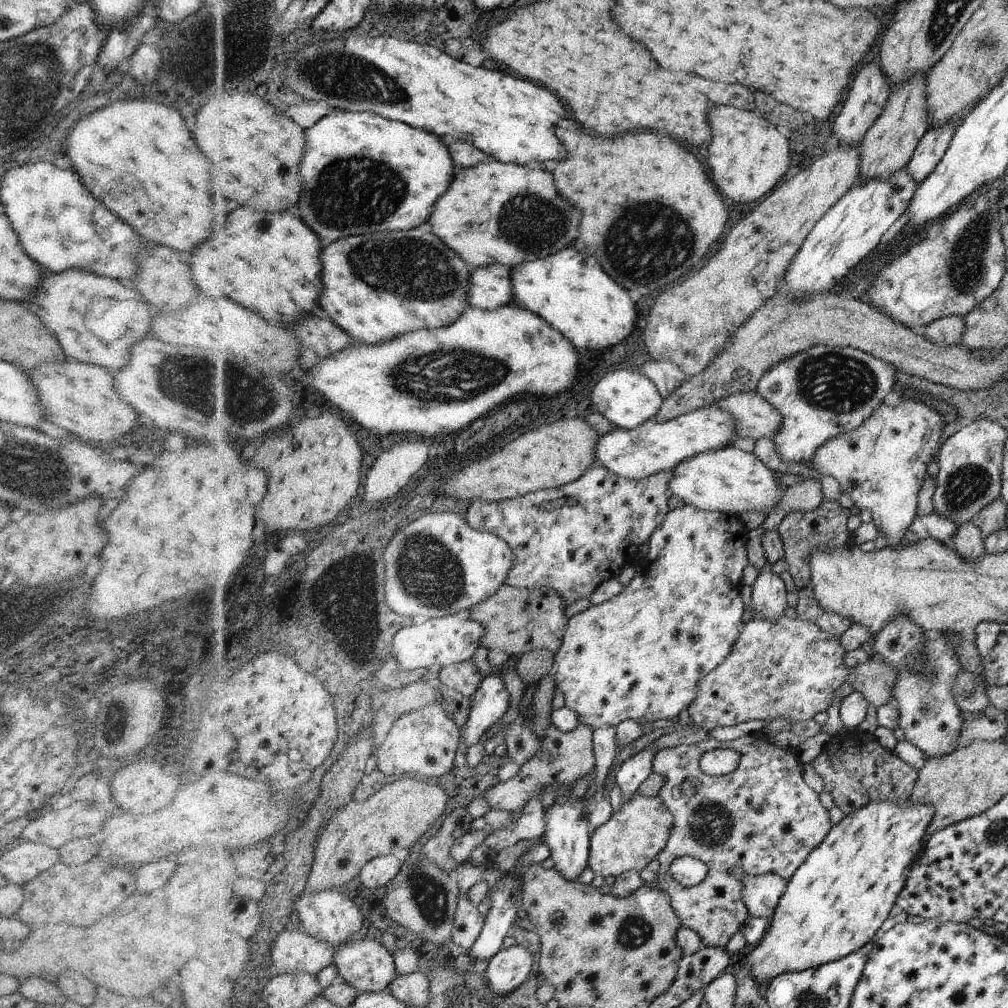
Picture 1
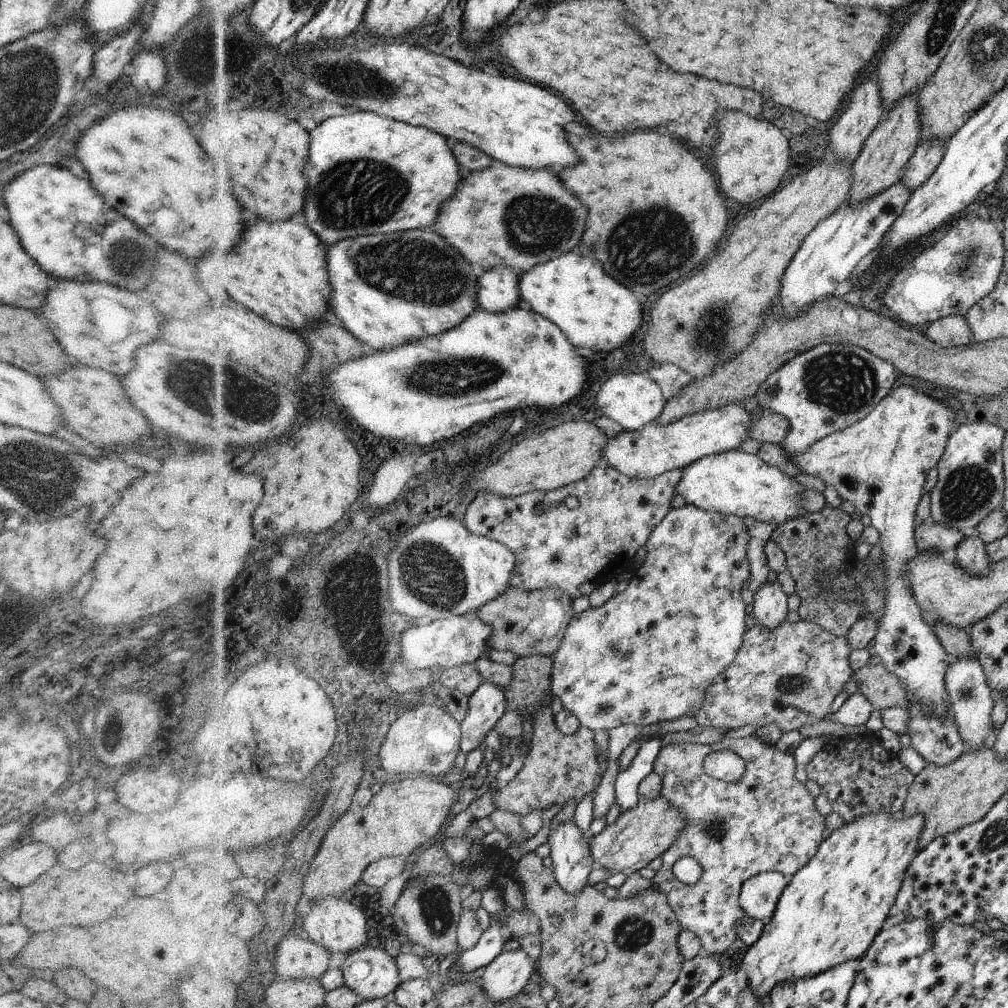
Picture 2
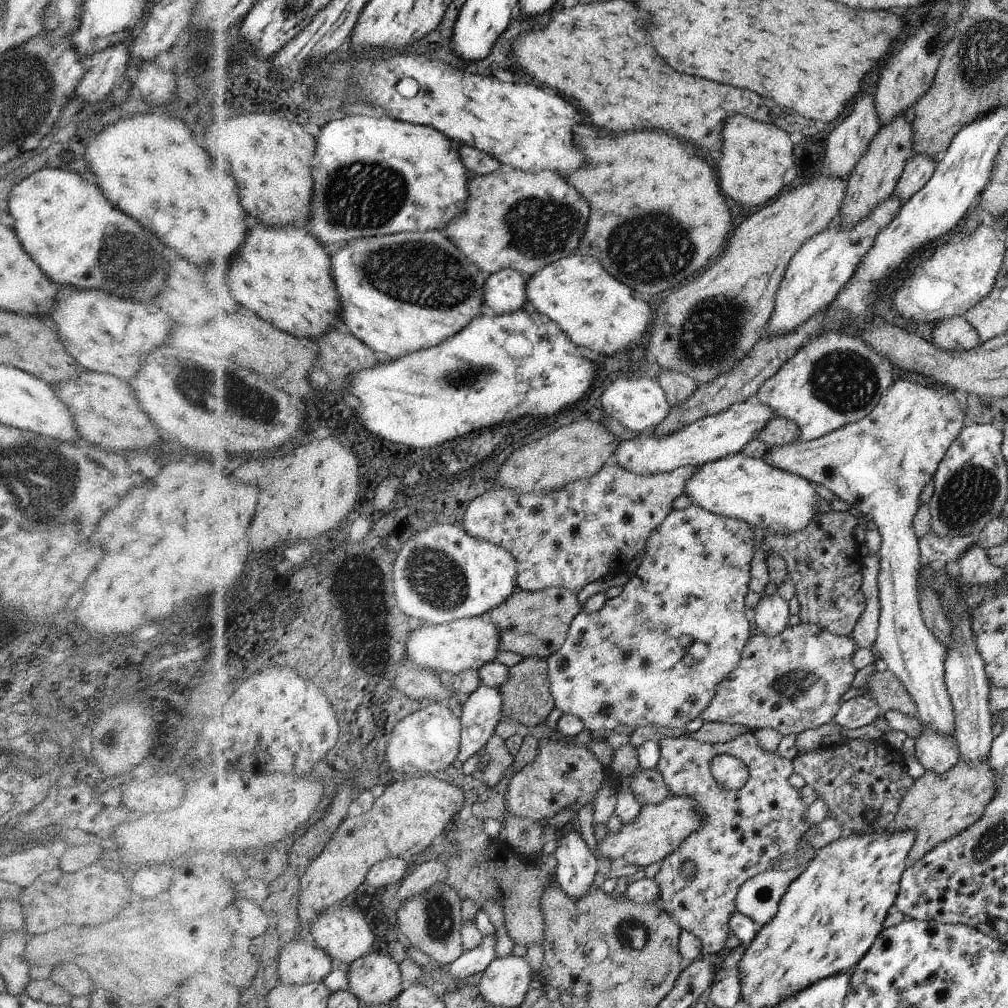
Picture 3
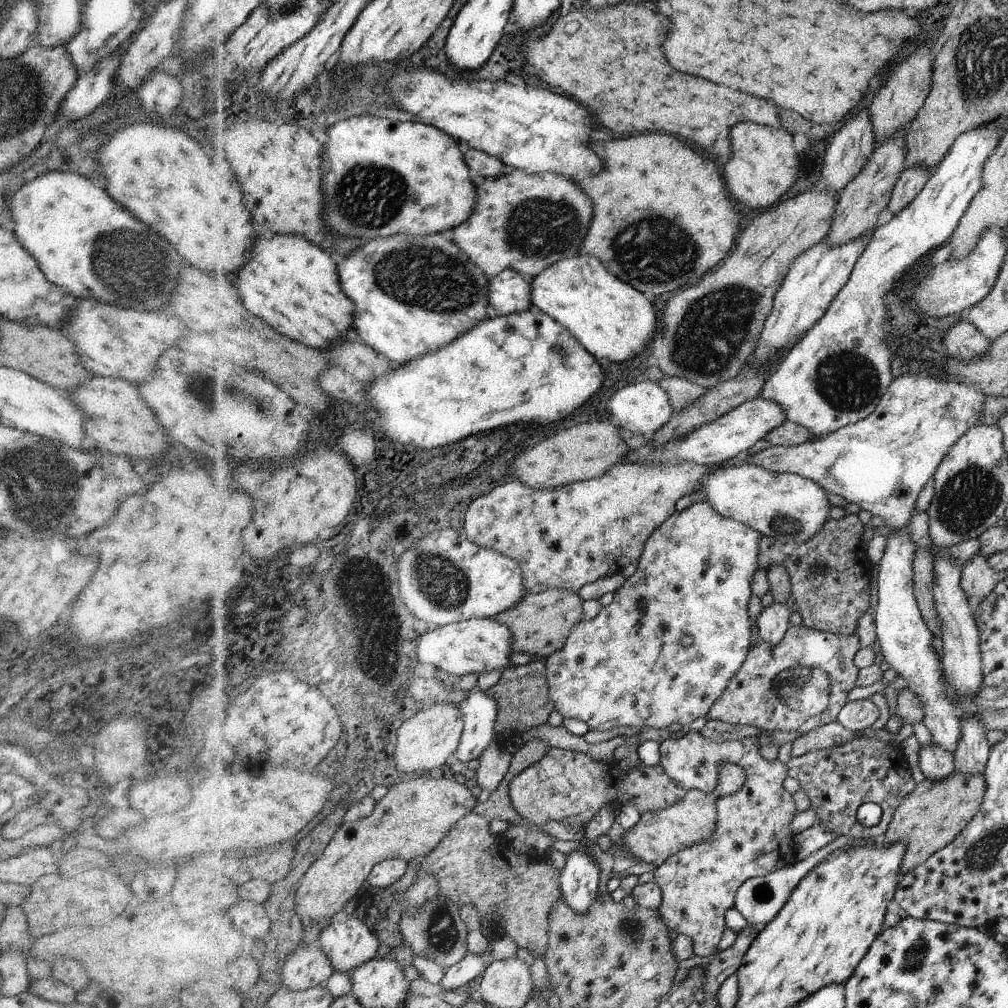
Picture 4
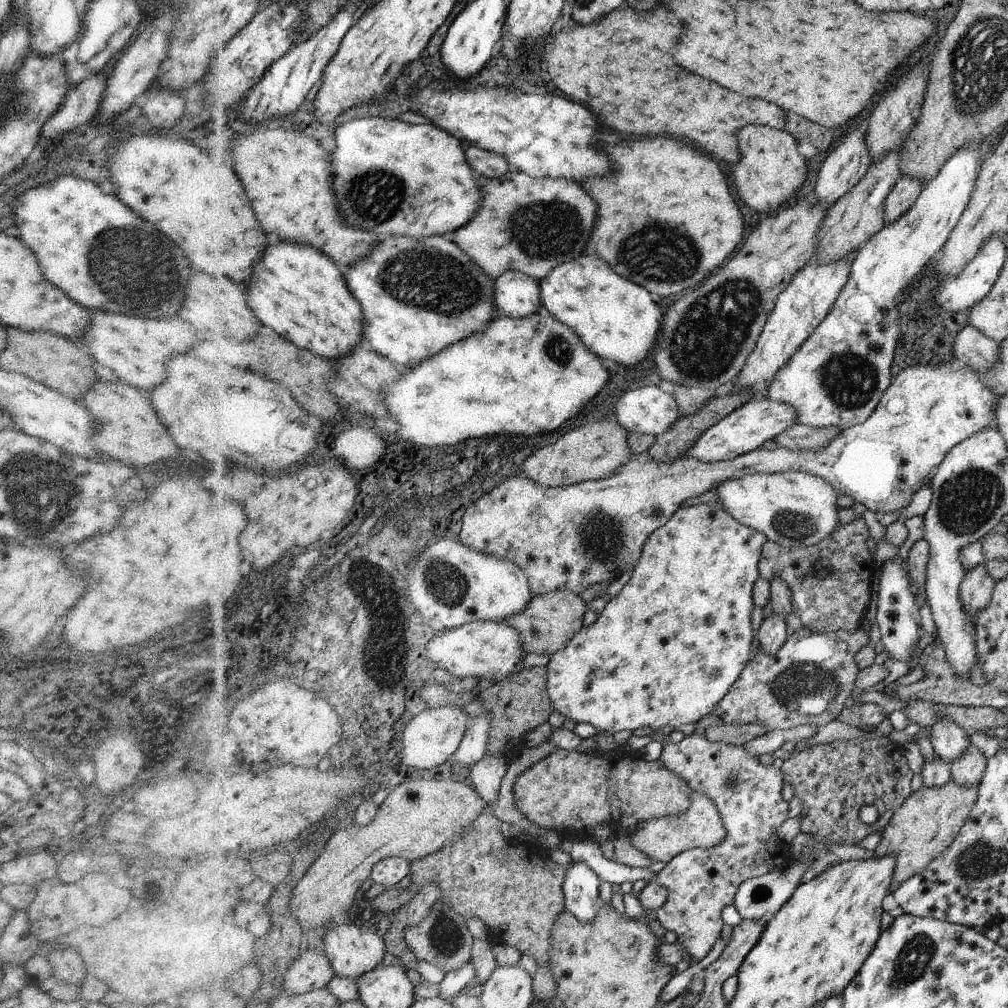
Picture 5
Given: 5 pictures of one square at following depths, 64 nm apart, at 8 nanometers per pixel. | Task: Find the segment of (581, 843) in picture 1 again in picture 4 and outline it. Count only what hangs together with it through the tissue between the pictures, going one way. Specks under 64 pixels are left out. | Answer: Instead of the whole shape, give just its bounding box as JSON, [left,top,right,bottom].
[560,848,598,914]

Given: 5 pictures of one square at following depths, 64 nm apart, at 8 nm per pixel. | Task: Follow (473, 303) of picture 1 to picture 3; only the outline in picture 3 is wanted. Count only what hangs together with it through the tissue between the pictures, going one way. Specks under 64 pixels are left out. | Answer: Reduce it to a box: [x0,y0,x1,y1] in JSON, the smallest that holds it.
[485,269,528,314]

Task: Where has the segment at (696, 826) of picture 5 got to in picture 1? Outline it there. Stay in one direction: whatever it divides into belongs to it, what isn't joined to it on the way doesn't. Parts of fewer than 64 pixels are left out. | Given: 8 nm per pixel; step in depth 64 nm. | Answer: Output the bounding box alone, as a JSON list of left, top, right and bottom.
[590,792,675,876]

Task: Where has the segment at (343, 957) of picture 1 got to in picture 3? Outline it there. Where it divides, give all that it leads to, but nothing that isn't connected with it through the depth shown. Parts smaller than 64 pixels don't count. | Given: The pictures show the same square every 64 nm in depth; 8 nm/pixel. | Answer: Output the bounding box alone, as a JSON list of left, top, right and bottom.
[349,952,406,1006]

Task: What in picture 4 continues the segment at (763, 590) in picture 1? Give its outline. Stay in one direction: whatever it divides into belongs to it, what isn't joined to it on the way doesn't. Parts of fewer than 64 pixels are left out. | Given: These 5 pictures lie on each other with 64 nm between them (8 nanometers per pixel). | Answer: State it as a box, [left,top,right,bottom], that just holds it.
[756,602,790,646]

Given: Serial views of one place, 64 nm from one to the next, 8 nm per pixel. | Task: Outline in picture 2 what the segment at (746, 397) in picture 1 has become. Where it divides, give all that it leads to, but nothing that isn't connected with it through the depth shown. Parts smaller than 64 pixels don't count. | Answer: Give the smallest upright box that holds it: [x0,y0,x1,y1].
[734,398,790,444]

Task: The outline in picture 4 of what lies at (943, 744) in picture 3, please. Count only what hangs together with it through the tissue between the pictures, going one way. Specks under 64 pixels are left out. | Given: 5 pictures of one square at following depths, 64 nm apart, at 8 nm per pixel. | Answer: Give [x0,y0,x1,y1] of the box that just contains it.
[919,744,955,782]

